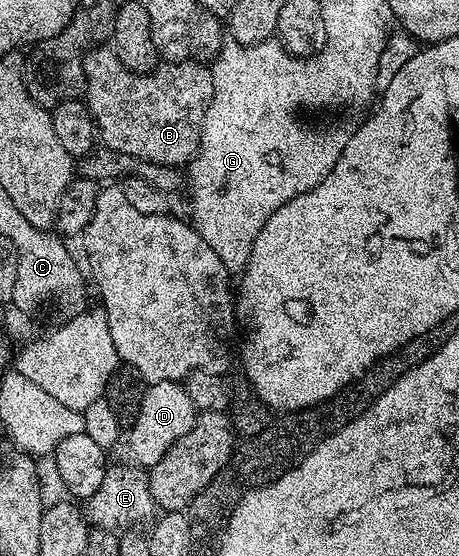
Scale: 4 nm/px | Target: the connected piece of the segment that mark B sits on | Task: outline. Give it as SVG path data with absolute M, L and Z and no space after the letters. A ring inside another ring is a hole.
M104 46L93 47L84 57L84 92L86 93L86 103L90 110L90 114L92 115L92 120L96 123L99 143L110 150L118 150L122 154L130 154L134 158L145 160L146 162L165 164L171 168L187 165L192 157L199 153L200 127L204 121L204 115L208 109L208 104L212 101L212 95L214 94L214 82L212 81L211 67L205 66L200 62L193 62L189 59L179 62L164 62L161 63L162 66L160 69L157 67L155 70L149 71L147 74L141 74L139 72L131 72L131 70L129 70L128 67L126 67L121 60L116 57L115 51L113 51L111 47L100 47Z

